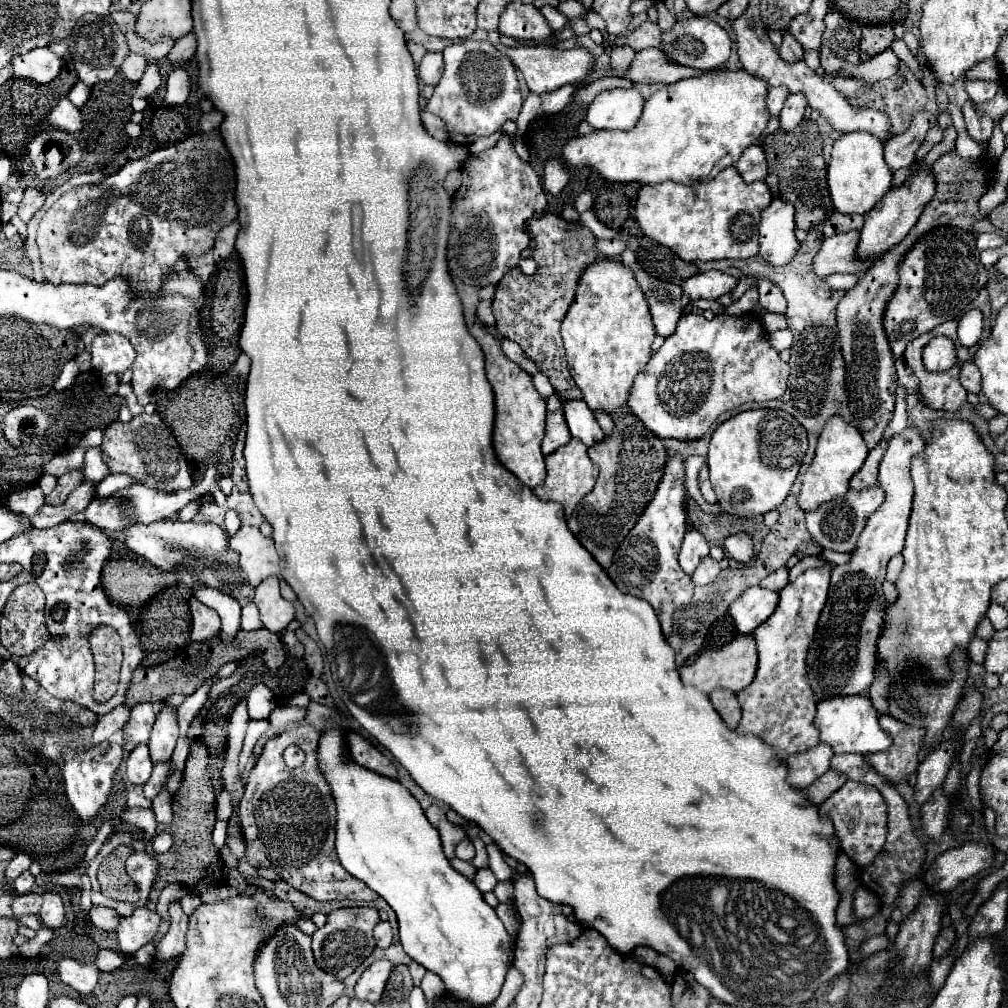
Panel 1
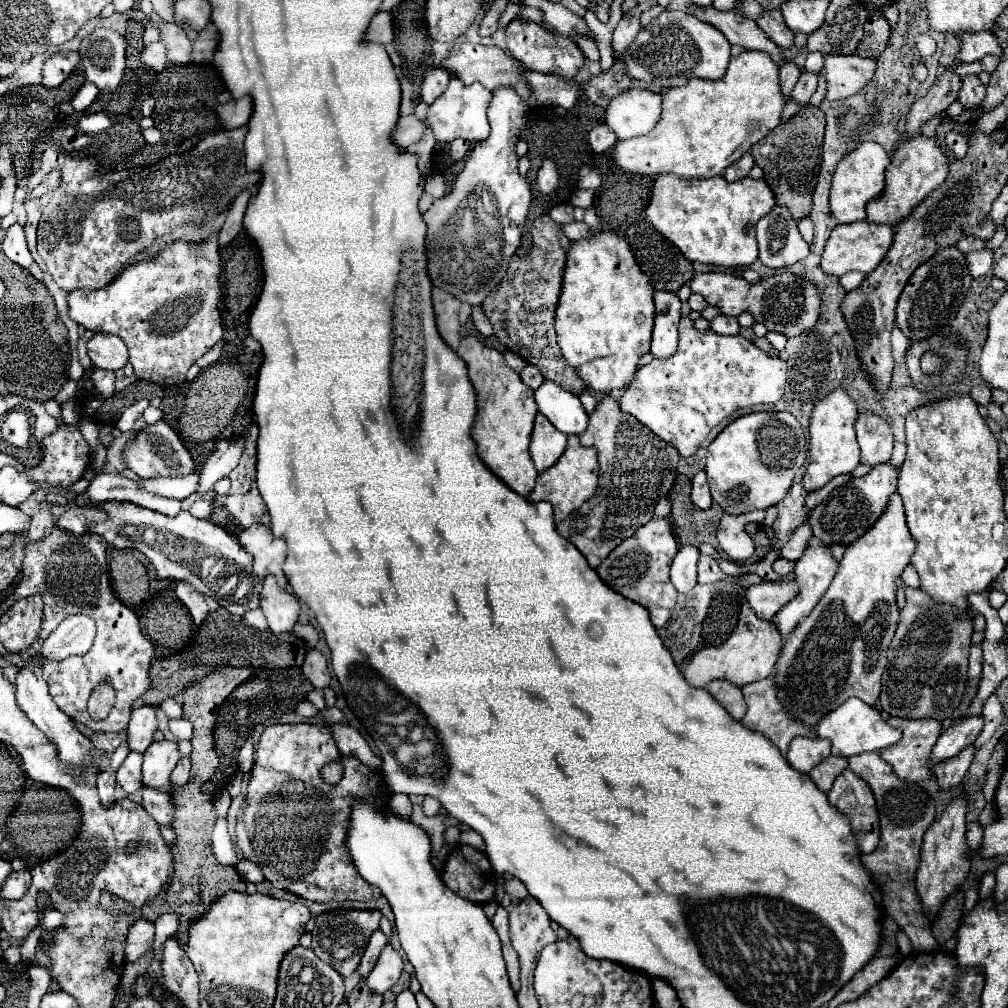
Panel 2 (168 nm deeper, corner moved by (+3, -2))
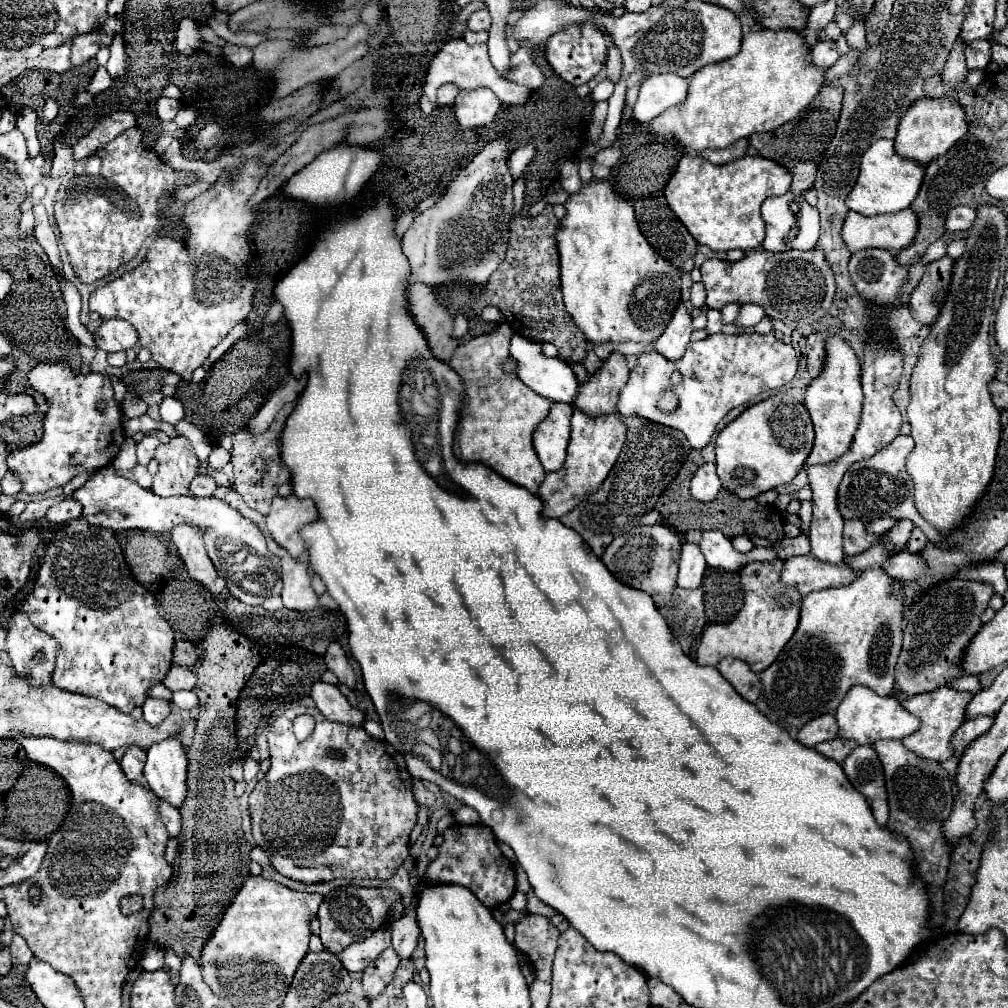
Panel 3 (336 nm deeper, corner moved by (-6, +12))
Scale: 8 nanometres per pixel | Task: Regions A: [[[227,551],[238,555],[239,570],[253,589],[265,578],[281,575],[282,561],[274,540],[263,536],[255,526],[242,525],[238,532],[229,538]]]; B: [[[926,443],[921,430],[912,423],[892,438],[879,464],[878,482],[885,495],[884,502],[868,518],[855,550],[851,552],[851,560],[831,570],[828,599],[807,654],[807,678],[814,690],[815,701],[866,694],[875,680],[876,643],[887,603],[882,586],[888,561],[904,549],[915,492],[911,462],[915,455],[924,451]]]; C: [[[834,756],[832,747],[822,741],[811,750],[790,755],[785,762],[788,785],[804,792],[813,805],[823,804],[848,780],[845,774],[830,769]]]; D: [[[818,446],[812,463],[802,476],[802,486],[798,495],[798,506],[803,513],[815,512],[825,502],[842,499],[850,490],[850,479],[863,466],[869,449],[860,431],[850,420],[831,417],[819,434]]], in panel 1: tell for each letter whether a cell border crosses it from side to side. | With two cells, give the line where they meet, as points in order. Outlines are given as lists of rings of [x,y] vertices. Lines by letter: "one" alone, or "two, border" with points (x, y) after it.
A: one
B: one
C: two, border (829, 769), (816, 781), (805, 793)
D: one

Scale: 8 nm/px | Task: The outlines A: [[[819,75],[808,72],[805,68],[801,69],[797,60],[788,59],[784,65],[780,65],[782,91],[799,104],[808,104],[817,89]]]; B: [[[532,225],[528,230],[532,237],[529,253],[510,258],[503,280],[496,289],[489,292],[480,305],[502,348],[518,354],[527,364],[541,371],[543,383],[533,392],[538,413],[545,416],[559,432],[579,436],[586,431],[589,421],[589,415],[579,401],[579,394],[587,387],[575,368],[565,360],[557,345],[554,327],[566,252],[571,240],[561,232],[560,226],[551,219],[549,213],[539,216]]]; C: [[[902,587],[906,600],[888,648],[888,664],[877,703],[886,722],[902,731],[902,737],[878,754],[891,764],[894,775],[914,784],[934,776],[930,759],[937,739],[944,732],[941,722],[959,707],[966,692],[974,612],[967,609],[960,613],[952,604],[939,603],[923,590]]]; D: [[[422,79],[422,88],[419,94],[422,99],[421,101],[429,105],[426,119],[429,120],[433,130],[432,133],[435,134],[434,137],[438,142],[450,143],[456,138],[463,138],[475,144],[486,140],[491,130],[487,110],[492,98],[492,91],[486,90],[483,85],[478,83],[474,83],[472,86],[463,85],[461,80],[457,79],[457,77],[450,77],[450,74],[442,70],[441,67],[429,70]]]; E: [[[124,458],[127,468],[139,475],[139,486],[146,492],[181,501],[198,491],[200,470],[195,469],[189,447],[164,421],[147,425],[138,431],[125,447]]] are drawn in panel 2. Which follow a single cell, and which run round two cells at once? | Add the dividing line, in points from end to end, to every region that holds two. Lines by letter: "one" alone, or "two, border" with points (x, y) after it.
A: two, border (802, 69), (796, 82), (789, 95)
B: two, border (544, 379), (554, 380), (564, 389), (578, 397)
C: two, border (885, 716), (901, 716), (910, 719), (933, 716), (940, 722)
D: two, border (450, 77), (444, 92), (429, 105)
E: two, border (194, 469), (181, 476), (160, 476), (140, 479)

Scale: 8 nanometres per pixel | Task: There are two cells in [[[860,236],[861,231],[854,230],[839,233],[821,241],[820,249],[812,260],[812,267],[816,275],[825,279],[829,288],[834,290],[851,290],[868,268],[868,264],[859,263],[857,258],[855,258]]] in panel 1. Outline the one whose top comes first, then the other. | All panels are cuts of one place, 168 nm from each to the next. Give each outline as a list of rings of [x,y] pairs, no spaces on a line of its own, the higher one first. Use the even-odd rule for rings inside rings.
[[[854,230],[823,239],[812,260],[813,272],[823,279],[835,273],[862,275],[868,264],[859,263],[855,258],[860,236],[861,231]]]
[[[835,273],[825,277],[826,284],[834,290],[851,290],[861,275],[853,273]]]

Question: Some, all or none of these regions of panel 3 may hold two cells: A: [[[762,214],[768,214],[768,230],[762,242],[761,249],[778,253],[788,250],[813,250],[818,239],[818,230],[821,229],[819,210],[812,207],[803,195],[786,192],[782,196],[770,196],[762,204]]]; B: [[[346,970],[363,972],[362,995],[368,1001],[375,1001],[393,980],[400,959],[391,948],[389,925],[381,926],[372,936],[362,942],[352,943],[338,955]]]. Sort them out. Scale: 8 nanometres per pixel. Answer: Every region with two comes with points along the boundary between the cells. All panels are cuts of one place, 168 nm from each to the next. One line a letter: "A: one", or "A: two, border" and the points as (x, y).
A: one
B: two, border (390, 947), (387, 947), (363, 971)

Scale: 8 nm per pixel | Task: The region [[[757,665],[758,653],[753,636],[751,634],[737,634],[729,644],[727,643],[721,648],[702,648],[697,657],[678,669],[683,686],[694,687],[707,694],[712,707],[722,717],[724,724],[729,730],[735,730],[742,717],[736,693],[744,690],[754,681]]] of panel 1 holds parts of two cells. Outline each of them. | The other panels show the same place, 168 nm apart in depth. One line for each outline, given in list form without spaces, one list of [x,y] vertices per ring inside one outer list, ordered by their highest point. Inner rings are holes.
[[[737,634],[732,641],[721,648],[702,648],[701,653],[688,664],[679,667],[679,676],[683,686],[697,688],[698,691],[710,695],[713,690],[726,689],[740,692],[754,681],[758,665],[756,642],[751,634]]]
[[[717,689],[708,695],[710,703],[718,715],[722,717],[729,730],[738,727],[742,712],[737,702],[736,693],[726,689]]]

